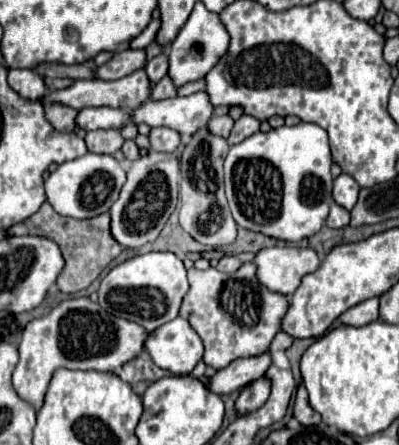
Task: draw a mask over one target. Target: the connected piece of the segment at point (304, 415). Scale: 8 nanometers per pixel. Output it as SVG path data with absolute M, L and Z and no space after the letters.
M299 385L299 389L297 389L297 397L295 397L295 405L293 405L293 415L295 415L295 419L301 425L319 425L321 423L319 413L315 413L311 409L311 405L309 405L307 391L303 389L303 385Z

